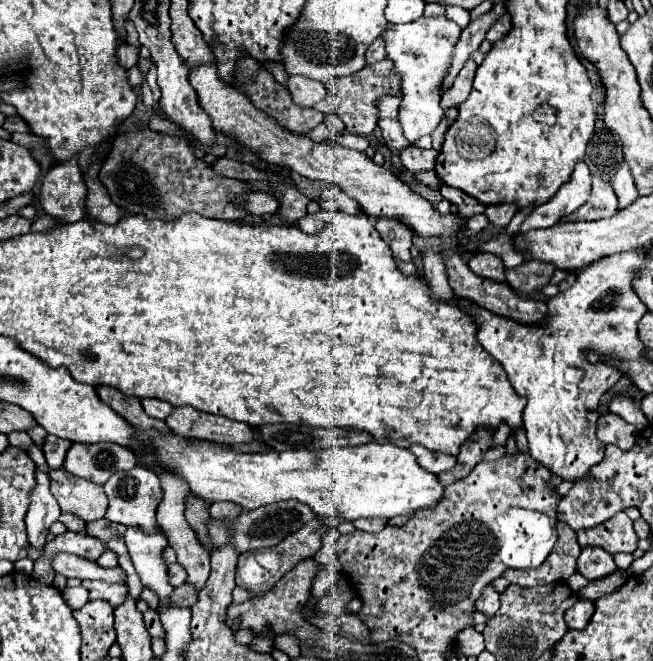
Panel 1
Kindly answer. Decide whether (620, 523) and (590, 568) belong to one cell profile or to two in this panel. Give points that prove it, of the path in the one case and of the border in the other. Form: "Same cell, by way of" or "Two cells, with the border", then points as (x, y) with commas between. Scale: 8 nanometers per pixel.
Two cells, with the border (582, 548), (587, 546), (603, 547), (606, 551), (609, 551), (614, 556)

